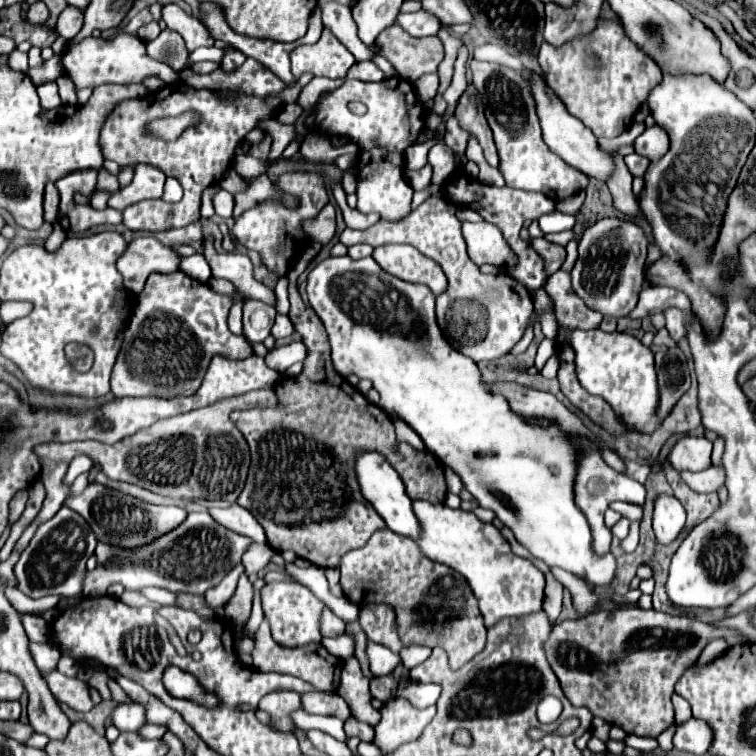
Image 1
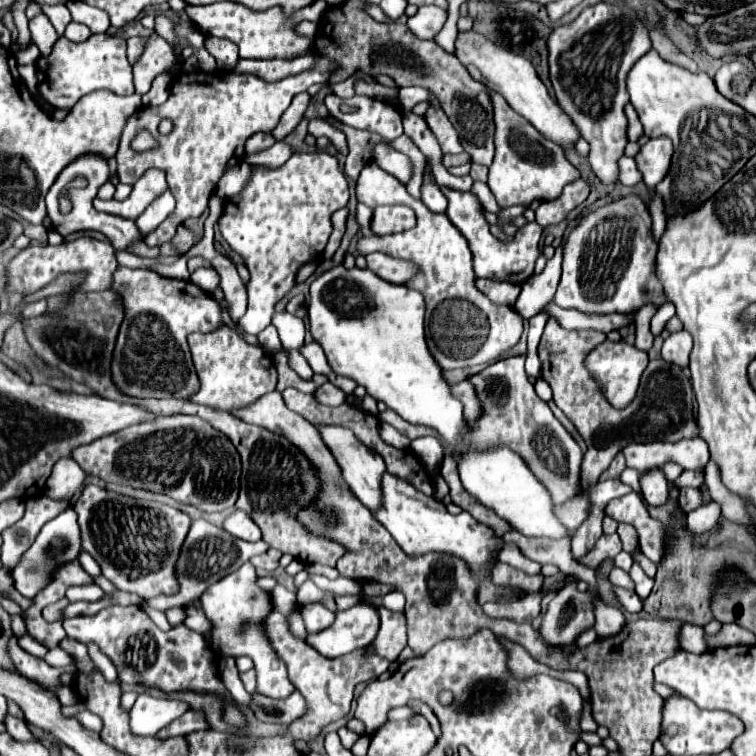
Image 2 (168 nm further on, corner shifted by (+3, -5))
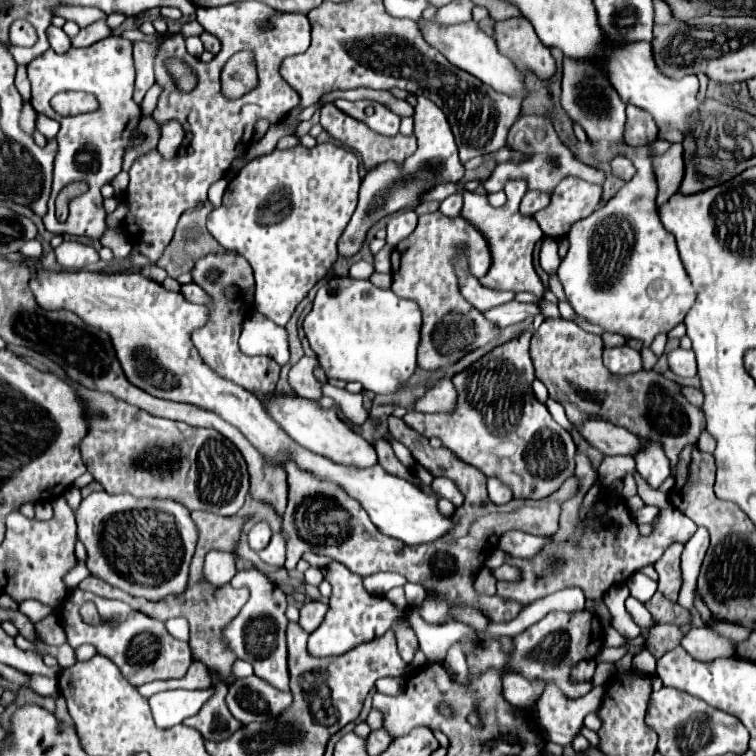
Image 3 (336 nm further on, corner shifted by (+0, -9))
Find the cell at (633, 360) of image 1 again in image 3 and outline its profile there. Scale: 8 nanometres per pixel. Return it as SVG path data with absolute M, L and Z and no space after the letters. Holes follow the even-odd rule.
M628 345L604 349L604 365L614 375L628 375L628 373L642 371L640 353Z

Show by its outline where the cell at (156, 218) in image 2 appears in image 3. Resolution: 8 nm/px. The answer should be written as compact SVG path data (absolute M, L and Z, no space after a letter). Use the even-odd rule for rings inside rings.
M221 178L217 182L215 182L208 191L208 199L213 205L214 208L222 205L222 197L224 191L226 191L226 187L228 186L228 181L226 178Z

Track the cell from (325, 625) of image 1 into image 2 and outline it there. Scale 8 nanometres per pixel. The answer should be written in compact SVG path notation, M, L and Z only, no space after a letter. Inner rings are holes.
M311 603L311 605L303 605L301 607L303 619L305 619L305 627L309 633L319 633L327 627L333 625L335 621L335 613L329 611L323 603Z

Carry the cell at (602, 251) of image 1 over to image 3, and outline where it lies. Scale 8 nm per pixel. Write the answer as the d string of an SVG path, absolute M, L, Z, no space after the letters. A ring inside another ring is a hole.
M618 143L614 151L622 157L628 157L634 163L636 175L606 205L572 225L568 233L570 249L558 267L558 279L574 311L588 323L596 323L608 333L620 333L628 339L638 339L644 345L650 345L656 335L666 333L684 321L686 313L690 311L696 299L696 291L680 261L674 235L668 233L658 219L658 185L652 169L650 145L632 147L628 143Z

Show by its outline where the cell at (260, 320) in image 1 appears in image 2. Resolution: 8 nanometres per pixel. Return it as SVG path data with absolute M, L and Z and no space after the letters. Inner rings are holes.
M295 153L289 157L287 163L283 163L277 169L267 169L267 167L251 167L251 169L253 175L249 187L245 187L241 195L235 195L233 199L225 201L223 205L225 213L219 219L219 227L229 247L245 259L245 265L251 275L247 281L249 305L245 315L237 321L237 327L249 335L259 335L259 331L263 331L271 323L275 303L295 285L297 267L321 259L327 239L331 235L331 215L333 211L343 209L347 205L349 189L343 171L339 171L337 159L327 153Z

